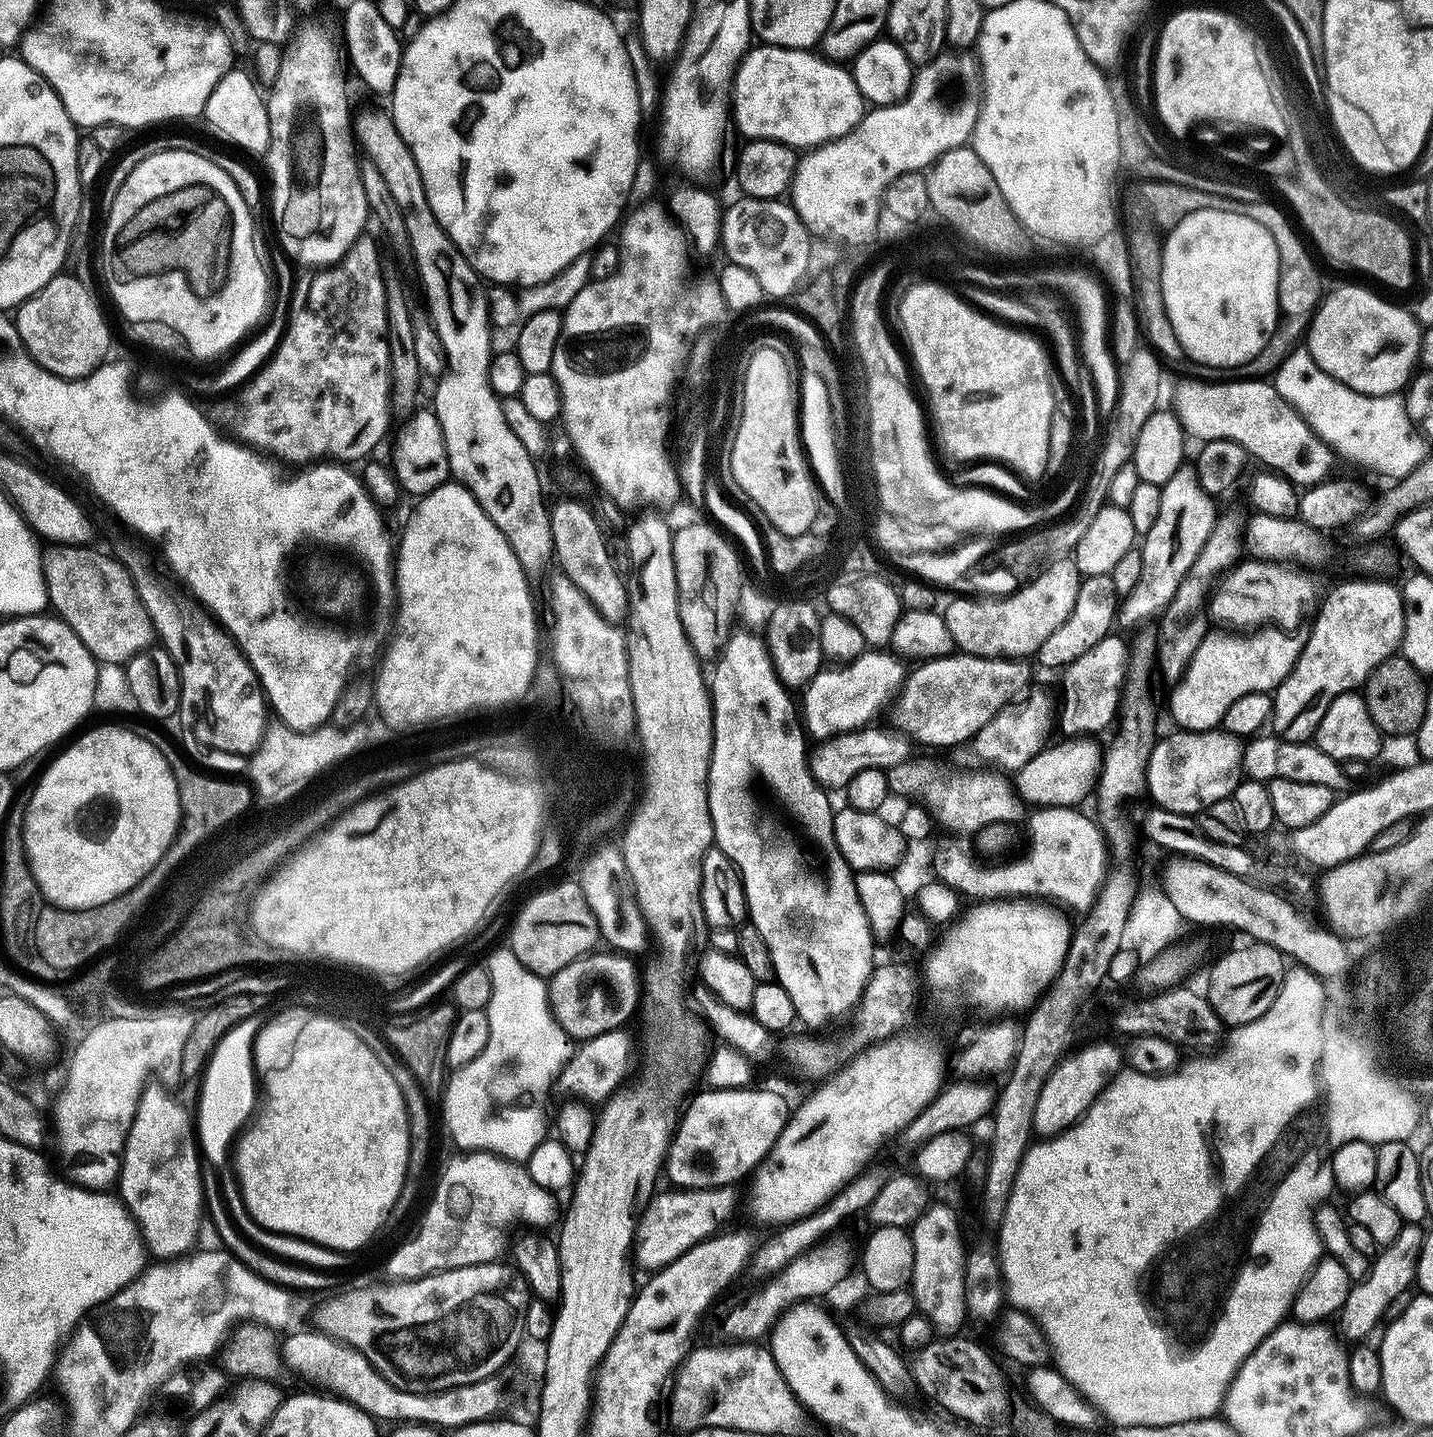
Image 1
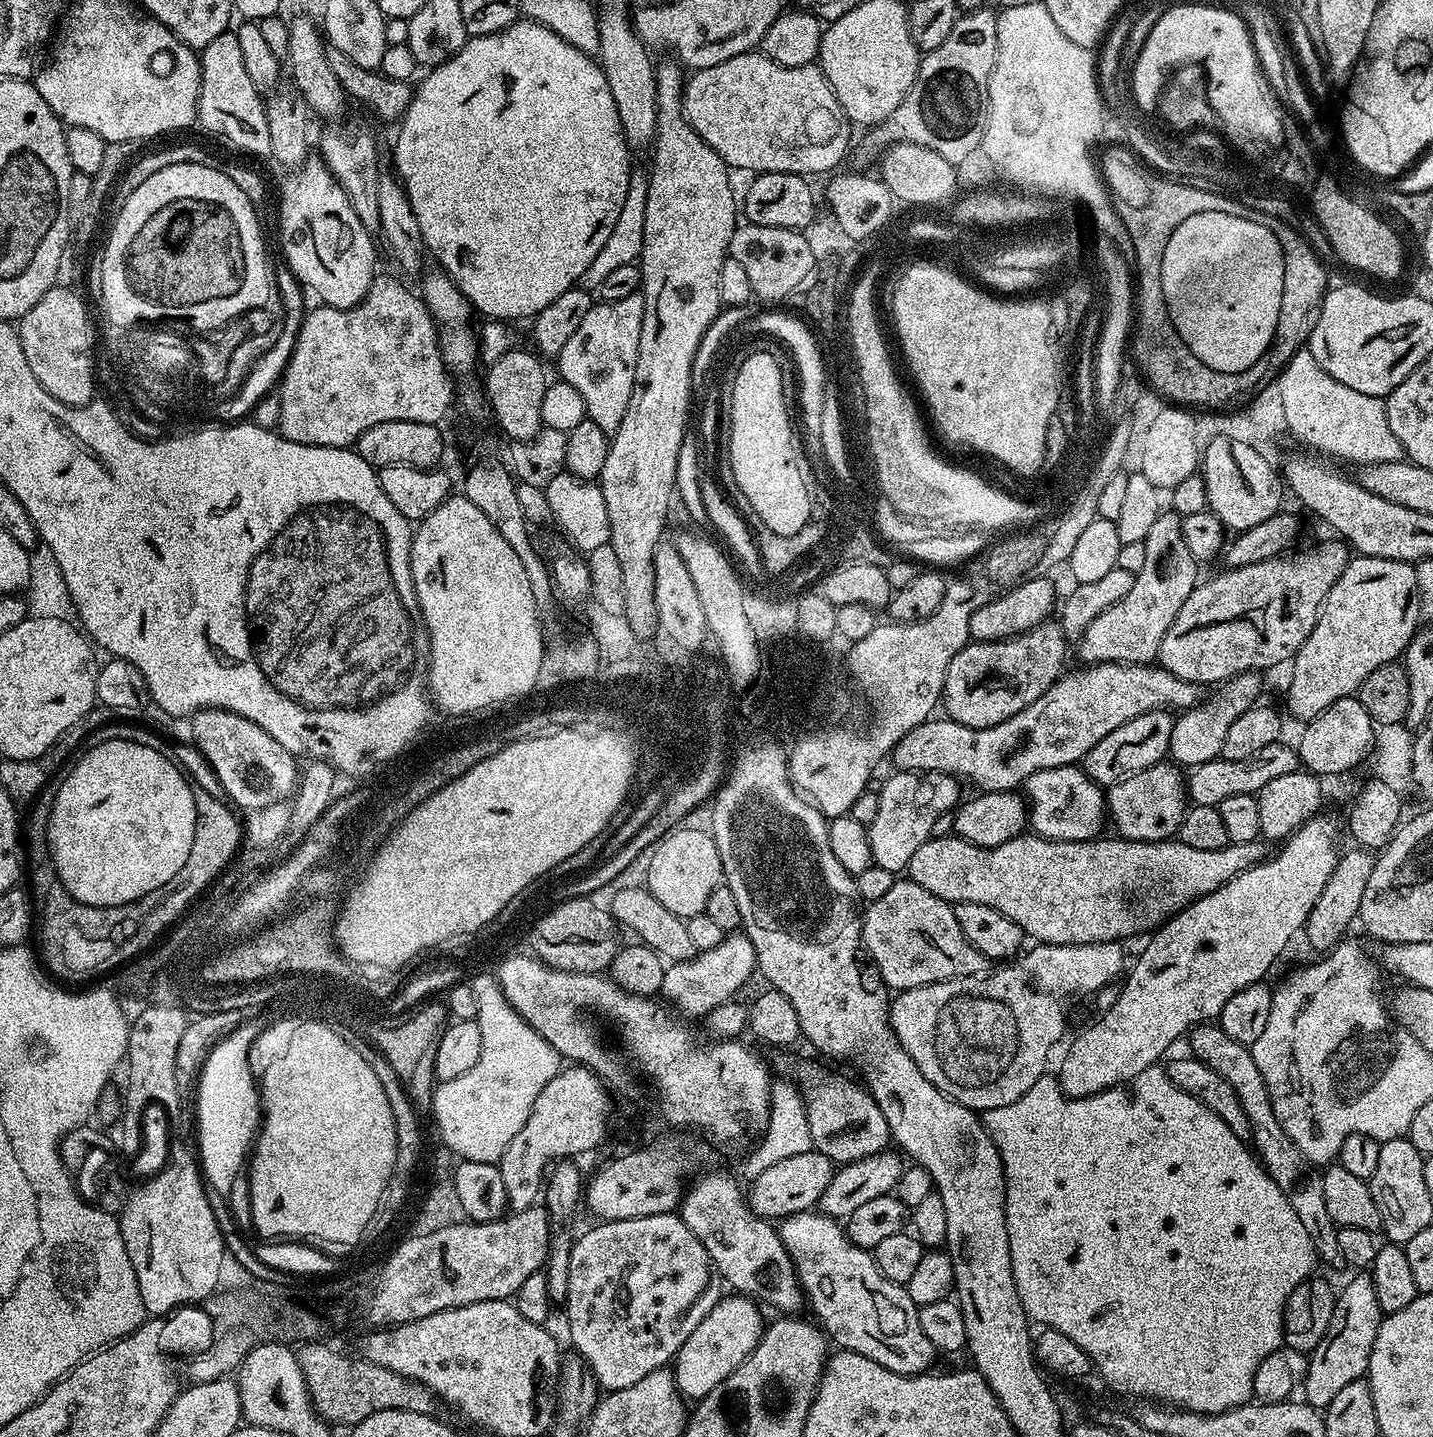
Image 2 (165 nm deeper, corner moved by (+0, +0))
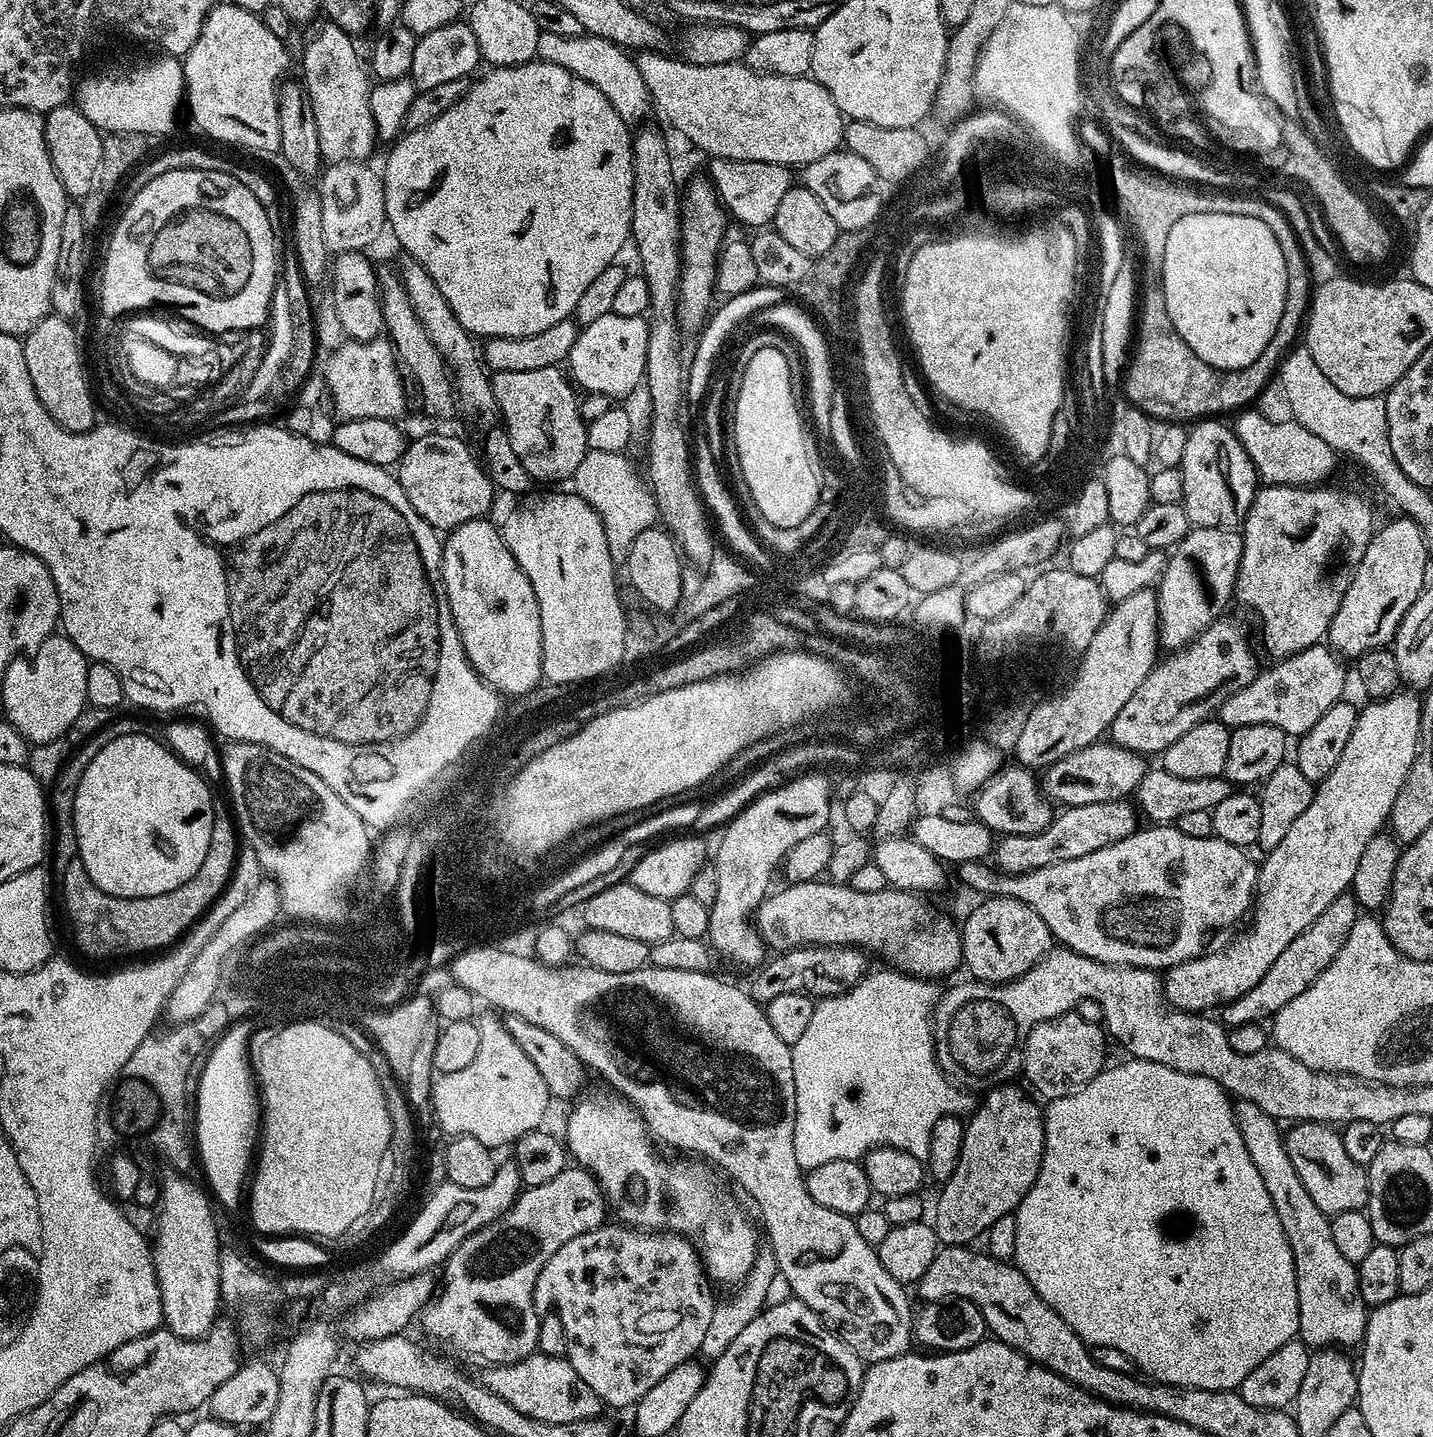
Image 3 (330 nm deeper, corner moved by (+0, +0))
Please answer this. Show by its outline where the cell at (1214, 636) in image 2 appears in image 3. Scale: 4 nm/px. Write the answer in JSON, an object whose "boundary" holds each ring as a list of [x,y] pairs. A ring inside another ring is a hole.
{"boundary":[[[1228,619],[1216,620],[1186,647],[1165,655],[1168,657],[1165,660],[1163,657],[1156,667],[1150,670],[1142,686],[1134,690],[1130,702],[1126,702],[1122,710],[1118,710],[1118,718],[1114,718],[1110,729],[1111,743],[1137,754],[1149,754],[1148,752],[1162,754],[1171,744],[1178,742],[1178,738],[1182,738],[1186,730],[1198,726],[1198,722],[1209,719],[1229,693],[1237,692],[1256,677],[1258,665],[1256,665],[1256,656],[1248,645],[1248,636],[1234,621]]]}

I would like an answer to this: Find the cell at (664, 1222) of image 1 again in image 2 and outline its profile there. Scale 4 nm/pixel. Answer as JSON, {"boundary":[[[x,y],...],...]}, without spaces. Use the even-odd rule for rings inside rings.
{"boundary":[[[810,1151],[783,1158],[769,1166],[756,1181],[750,1184],[746,1195],[749,1206],[757,1215],[765,1218],[783,1218],[793,1216],[795,1212],[806,1212],[819,1205],[826,1186],[830,1186],[834,1173],[834,1162],[823,1152]]]}

